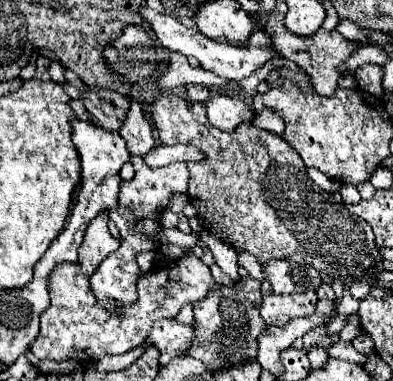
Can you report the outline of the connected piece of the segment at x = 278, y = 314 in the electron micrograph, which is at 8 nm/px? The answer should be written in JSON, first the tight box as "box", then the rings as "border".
{"box":[259,281,317,327],"border":[[[263,281],[261,293],[263,293],[263,303],[261,303],[259,311],[261,311],[261,317],[267,325],[283,327],[289,319],[315,313],[315,305],[317,305],[317,293],[315,291],[277,295],[271,291],[269,283]]]}

